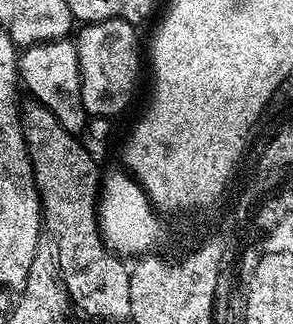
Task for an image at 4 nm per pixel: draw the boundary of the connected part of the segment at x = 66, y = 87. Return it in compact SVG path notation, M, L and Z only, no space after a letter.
M72 40L48 41L22 48L19 53L19 81L29 88L36 104L47 107L67 131L81 135L87 129L87 114L83 107L81 88L79 87L79 61L77 47Z

